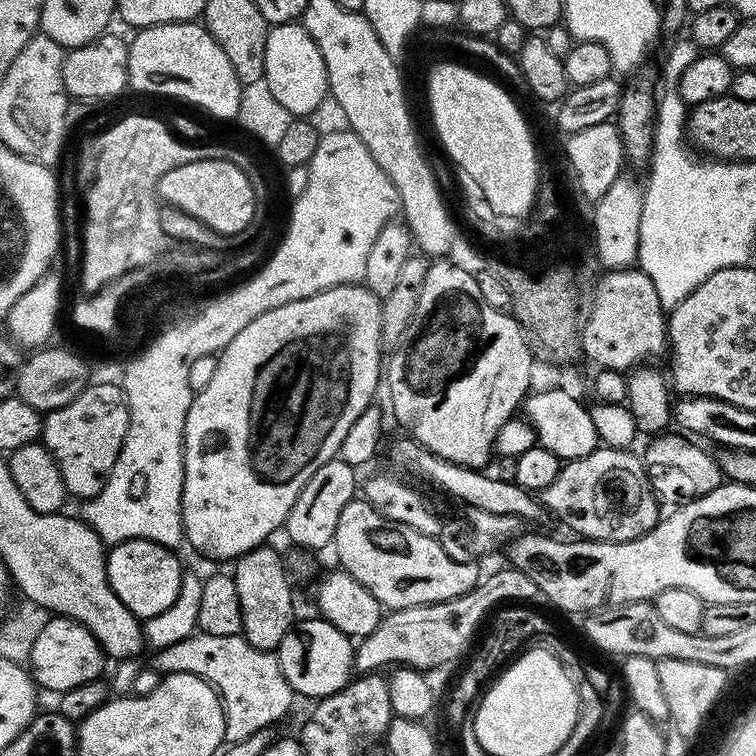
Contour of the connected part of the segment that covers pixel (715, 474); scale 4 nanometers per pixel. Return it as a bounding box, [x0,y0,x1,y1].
[642,432,726,506]

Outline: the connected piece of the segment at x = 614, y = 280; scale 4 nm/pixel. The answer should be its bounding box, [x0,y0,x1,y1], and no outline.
[580,267,667,373]

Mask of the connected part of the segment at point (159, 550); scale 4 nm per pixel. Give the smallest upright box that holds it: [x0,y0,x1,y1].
[107,540,185,621]

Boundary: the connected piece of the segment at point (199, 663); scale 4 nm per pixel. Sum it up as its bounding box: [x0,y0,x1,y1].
[150,631,294,744]

